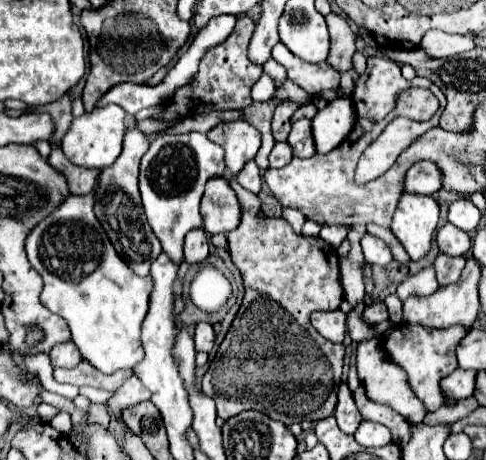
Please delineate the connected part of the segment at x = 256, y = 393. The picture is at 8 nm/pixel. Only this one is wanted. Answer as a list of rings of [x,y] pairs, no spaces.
[[[230,181],[242,207],[242,221],[234,231],[226,235],[226,239],[230,259],[242,273],[246,295],[230,331],[226,333],[216,357],[210,363],[210,369],[202,381],[202,391],[216,399],[218,417],[222,417],[224,421],[250,409],[262,411],[268,417],[282,421],[284,425],[292,425],[294,417],[298,421],[318,421],[330,417],[336,407],[336,391],[342,377],[344,345],[324,339],[310,325],[310,313],[322,309],[338,309],[344,301],[336,249],[332,249],[320,237],[296,235],[288,221],[282,217],[258,217],[258,195],[246,191],[238,181]]]

